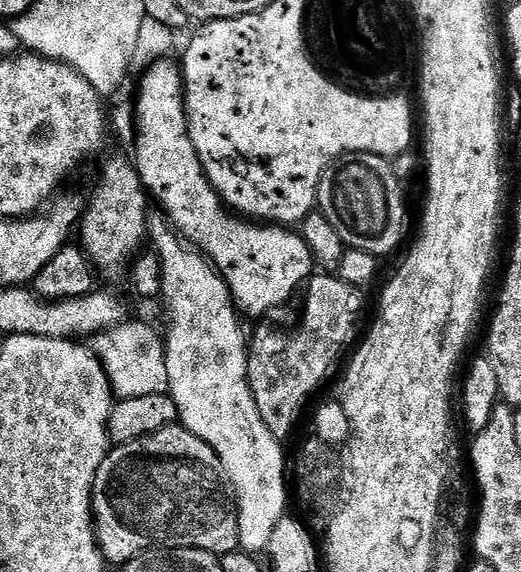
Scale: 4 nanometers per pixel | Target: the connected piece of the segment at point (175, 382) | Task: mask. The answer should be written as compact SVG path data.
M157 215L148 220L148 239L153 243L153 252L162 269L162 303L168 309L168 335L164 339L166 353L166 373L168 374L168 390L174 405L180 414L179 422L194 437L206 441L214 453L222 461L228 479L232 482L236 493L238 513L238 529L240 530L240 547L249 553L267 552L270 537L274 529L278 529L278 521L286 517L284 511L290 503L290 487L284 484L284 451L281 440L275 439L266 429L266 421L262 421L262 413L258 413L258 405L254 405L254 397L248 384L248 343L246 331L240 328L242 322L238 314L232 294L219 272L193 248L184 246L179 234L171 227L167 218Z

